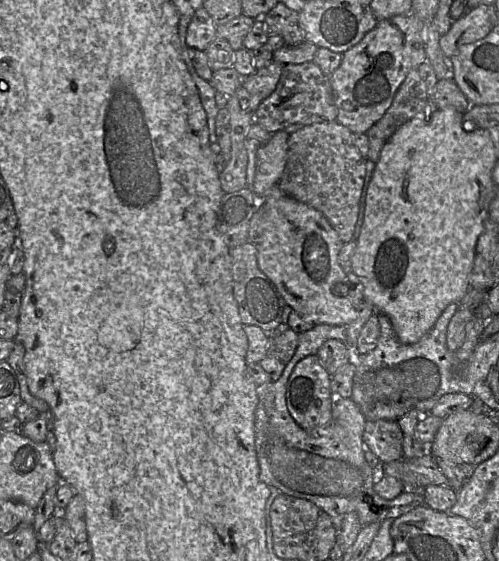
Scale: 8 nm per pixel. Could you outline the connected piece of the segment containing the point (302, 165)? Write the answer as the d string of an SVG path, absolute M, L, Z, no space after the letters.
M336 121L307 125L289 134L287 160L276 186L287 196L320 211L340 240L353 240L366 174L366 158L353 143L352 132Z

